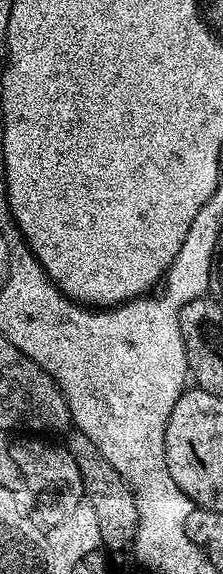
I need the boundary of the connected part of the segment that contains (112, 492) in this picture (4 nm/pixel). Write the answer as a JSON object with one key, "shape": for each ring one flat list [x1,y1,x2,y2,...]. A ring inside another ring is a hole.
{"shape":[[73,430,71,434,68,441,66,440,66,448,81,471,84,493,92,510,94,513,98,513,100,542,109,552,127,552,136,538,138,529,138,505,134,493,128,488,125,479,120,476,118,469,114,469,114,465,110,465,110,461,106,461,106,457,102,457,102,453,98,453,94,441,90,441,90,437,86,437,86,433]]}

